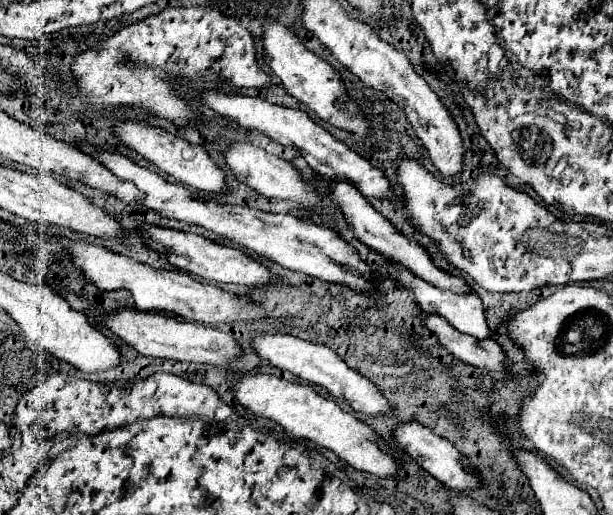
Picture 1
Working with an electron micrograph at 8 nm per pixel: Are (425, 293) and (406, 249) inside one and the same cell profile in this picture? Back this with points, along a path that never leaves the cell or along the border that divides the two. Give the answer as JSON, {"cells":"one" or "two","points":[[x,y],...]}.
{"cells":"two","points":[[387,262],[395,261],[397,264],[401,264],[401,266],[407,268],[417,278],[425,280],[425,282],[441,288],[441,290],[465,295]]}

